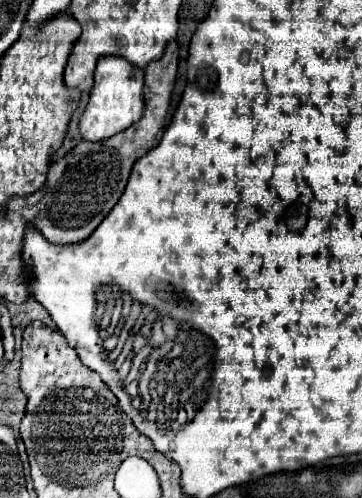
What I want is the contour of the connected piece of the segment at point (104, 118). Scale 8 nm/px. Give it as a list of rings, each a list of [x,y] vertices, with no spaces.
[[[100,57],[96,65],[94,89],[80,121],[80,133],[86,141],[102,141],[128,129],[144,113],[144,69],[134,67],[124,57]]]

